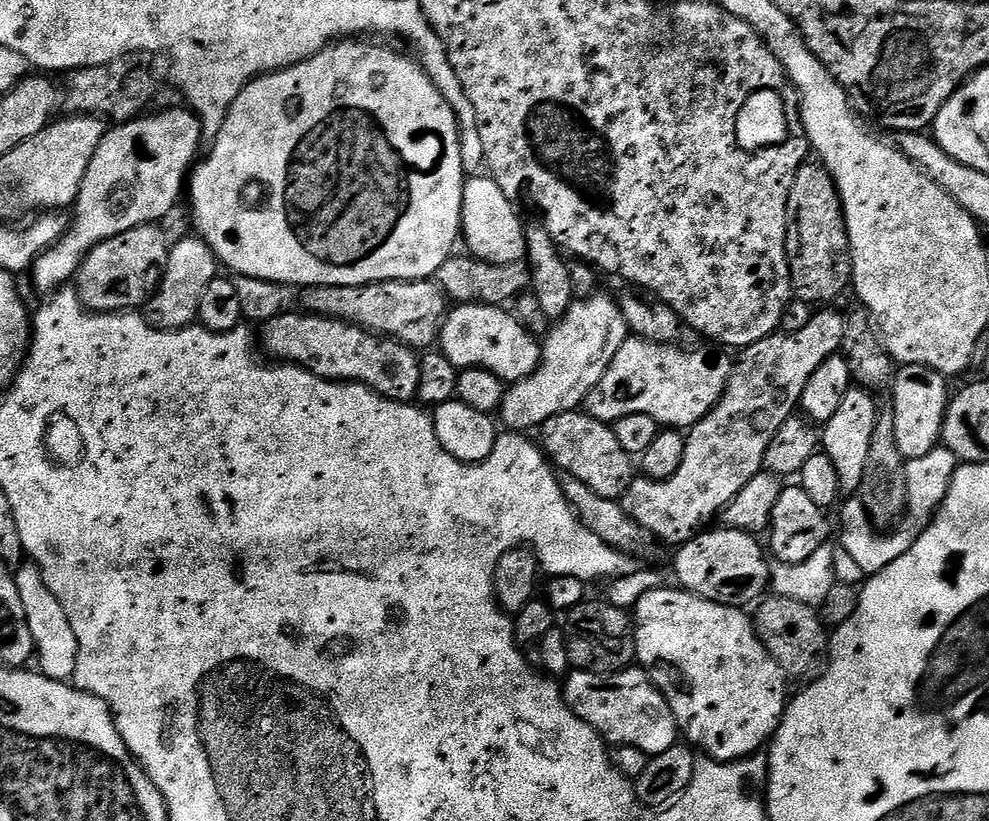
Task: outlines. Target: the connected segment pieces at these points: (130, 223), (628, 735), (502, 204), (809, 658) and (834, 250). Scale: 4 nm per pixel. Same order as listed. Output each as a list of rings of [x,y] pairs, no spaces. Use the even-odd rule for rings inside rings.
[[[184,106],[172,108],[169,112],[160,112],[157,116],[148,115],[141,115],[135,120],[117,124],[105,131],[98,150],[94,150],[94,158],[90,158],[90,170],[86,170],[86,178],[82,178],[80,193],[74,205],[76,217],[71,217],[70,227],[63,238],[54,247],[46,249],[32,264],[30,277],[32,276],[32,284],[38,291],[51,294],[71,285],[80,270],[80,263],[91,248],[118,234],[126,234],[126,230],[160,222],[160,219],[175,206],[180,191],[183,188],[185,191],[186,177],[197,163],[196,151],[199,150],[200,144],[202,145],[200,117]]]
[[[629,666],[621,669],[620,672],[608,675],[573,671],[563,681],[562,695],[570,706],[570,710],[574,710],[574,714],[578,714],[578,718],[582,718],[582,722],[590,725],[609,745],[638,746],[638,750],[642,750],[651,758],[670,750],[678,743],[676,719],[666,702],[666,698],[659,688],[653,684],[647,672],[639,666]]]
[[[476,174],[464,182],[464,205],[462,206],[462,240],[468,243],[467,251],[477,260],[490,264],[509,264],[515,260],[524,260],[526,242],[525,225],[520,225],[517,205],[502,194],[502,190],[491,178]]]
[[[775,594],[761,599],[756,610],[754,623],[758,638],[764,643],[774,662],[778,662],[785,677],[815,677],[825,663],[830,643],[829,629],[821,620],[819,611],[806,602],[794,602],[794,598],[782,598]]]
[[[806,162],[796,172],[787,200],[787,216],[787,258],[793,295],[798,300],[816,304],[812,306],[836,299],[851,285],[852,259],[840,195],[823,165]]]

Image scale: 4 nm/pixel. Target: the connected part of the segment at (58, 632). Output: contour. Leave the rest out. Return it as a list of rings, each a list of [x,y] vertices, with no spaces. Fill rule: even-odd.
[[[31,562],[21,563],[14,572],[15,585],[18,586],[22,606],[26,609],[27,626],[36,646],[36,662],[41,675],[51,680],[69,681],[77,670],[78,642],[77,634],[70,624],[62,604],[54,594],[50,593],[45,580],[41,576],[40,568]]]

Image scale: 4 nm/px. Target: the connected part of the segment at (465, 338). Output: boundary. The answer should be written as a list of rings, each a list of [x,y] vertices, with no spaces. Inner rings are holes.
[[[485,304],[455,305],[440,327],[438,348],[450,362],[454,362],[456,369],[483,368],[508,386],[534,374],[542,359],[541,341],[531,336],[511,311]]]

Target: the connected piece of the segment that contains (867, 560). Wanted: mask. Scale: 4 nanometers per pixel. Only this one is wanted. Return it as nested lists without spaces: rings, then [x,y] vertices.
[[[937,446],[925,455],[905,463],[908,500],[906,516],[909,518],[904,522],[906,527],[898,529],[890,536],[876,532],[878,530],[859,497],[849,497],[840,512],[840,548],[852,556],[866,576],[880,573],[890,562],[896,561],[902,554],[909,552],[910,546],[914,544],[918,535],[917,531],[913,531],[910,527],[922,521],[925,523],[935,515],[936,509],[948,495],[948,483],[952,480],[959,464],[960,461],[956,455],[943,446]]]

